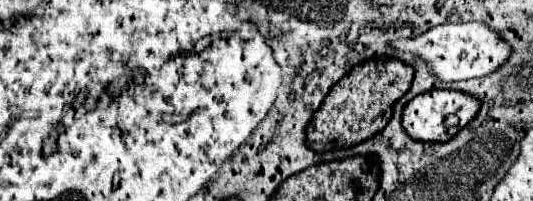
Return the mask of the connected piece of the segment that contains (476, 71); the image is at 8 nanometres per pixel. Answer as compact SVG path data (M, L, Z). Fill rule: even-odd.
M461 23L461 25L437 25L417 37L409 39L395 39L387 43L387 49L395 51L409 51L417 55L427 69L443 83L449 81L465 81L473 77L483 77L493 73L497 67L505 63L505 59L511 55L511 49L505 41L499 39L495 31L485 27L485 23Z

